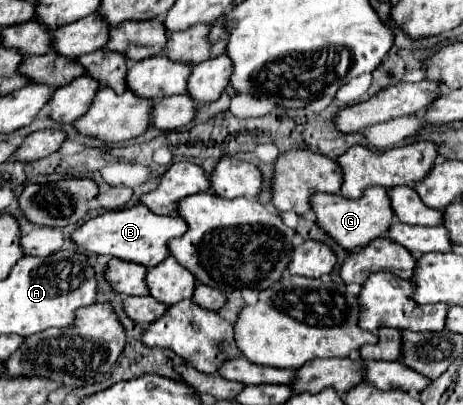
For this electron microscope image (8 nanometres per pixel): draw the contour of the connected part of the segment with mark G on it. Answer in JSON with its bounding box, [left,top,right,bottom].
[312,187,392,251]

